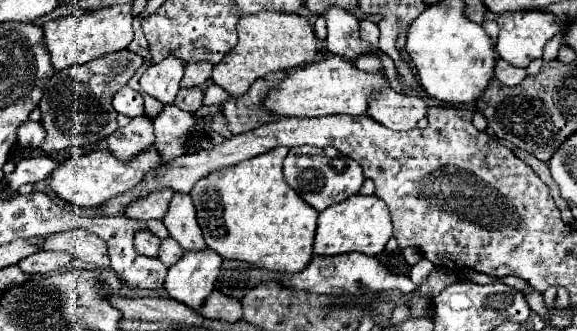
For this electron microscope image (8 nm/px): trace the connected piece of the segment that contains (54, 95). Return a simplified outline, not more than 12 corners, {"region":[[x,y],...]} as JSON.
{"region":[[130,49],[54,73],[38,105],[54,153],[118,129]]}

